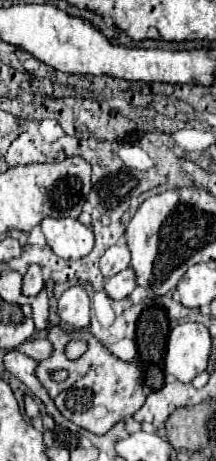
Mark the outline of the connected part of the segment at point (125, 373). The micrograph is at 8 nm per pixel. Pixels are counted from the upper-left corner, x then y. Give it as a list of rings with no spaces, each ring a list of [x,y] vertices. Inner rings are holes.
[[[53,325],[47,331],[47,339],[53,343],[55,351],[49,359],[39,363],[37,377],[63,417],[67,417],[75,425],[95,435],[105,435],[123,417],[133,415],[135,411],[141,409],[141,405],[145,403],[145,393],[143,393],[142,370],[135,363],[125,363],[121,359],[115,359],[91,333],[83,333],[83,331],[67,333],[61,327]],[[71,339],[81,339],[81,341],[85,339],[87,343],[87,351],[75,361],[65,357],[65,347],[67,341]],[[55,369],[65,369],[69,373],[69,379],[65,379],[63,383],[53,383],[49,375]]]

